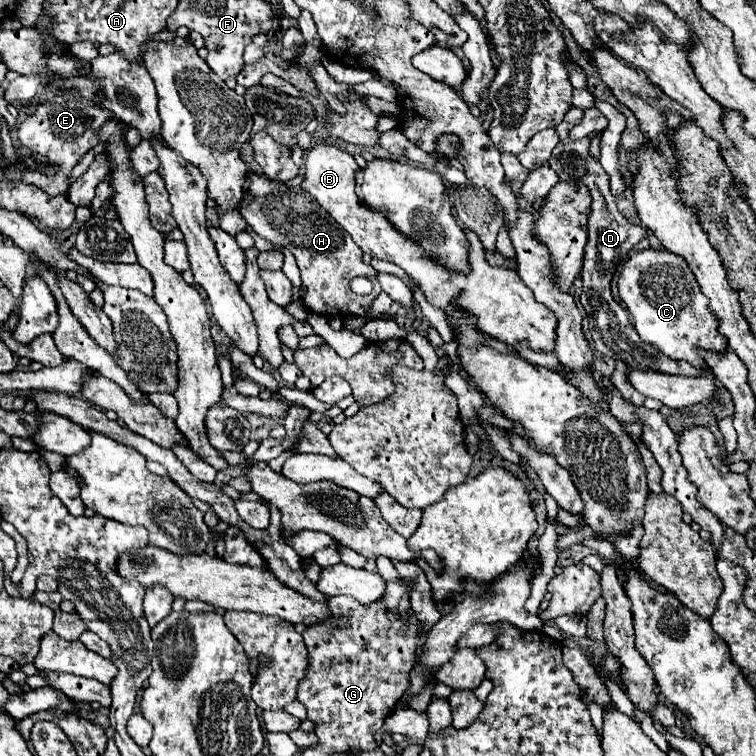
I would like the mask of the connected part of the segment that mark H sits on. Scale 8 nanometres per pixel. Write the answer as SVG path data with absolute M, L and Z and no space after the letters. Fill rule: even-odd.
M248 171L246 183L242 185L240 213L254 233L274 245L284 245L294 253L302 283L308 287L308 293L304 297L308 311L326 317L346 317L350 313L350 303L358 303L362 305L362 311L356 315L362 315L368 309L368 301L380 295L382 289L376 281L374 267L362 263L362 249L322 209L322 205L316 203L316 199L308 191L300 187L288 187L284 183ZM360 275L368 277L374 283L374 291L368 297L358 297L348 287L350 279Z

